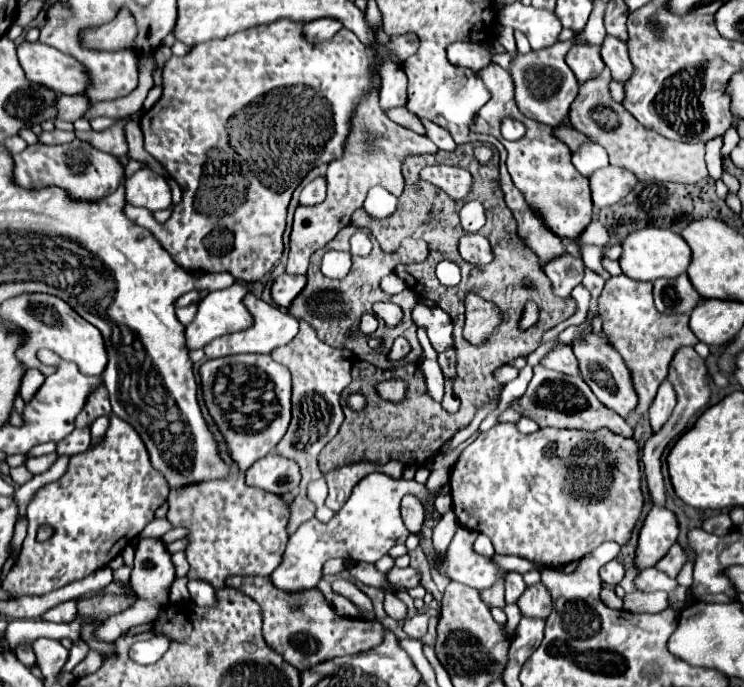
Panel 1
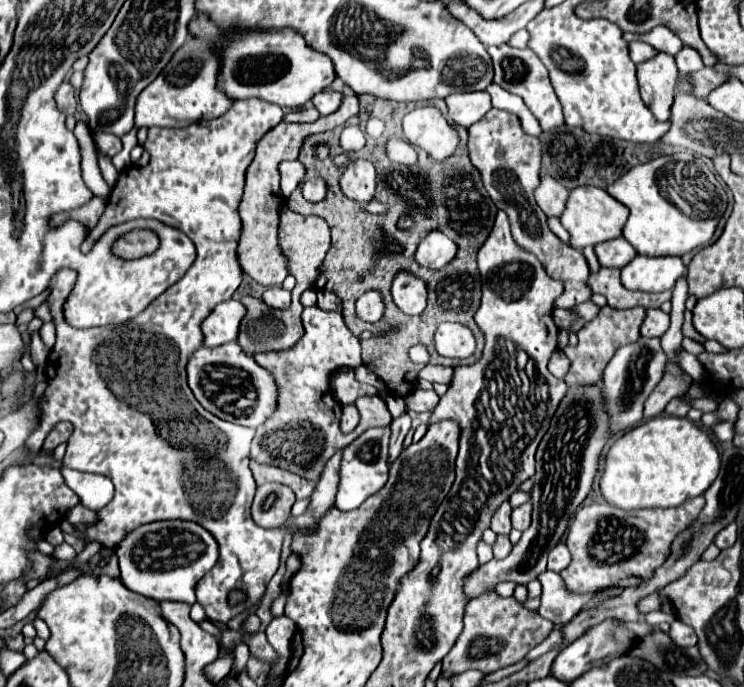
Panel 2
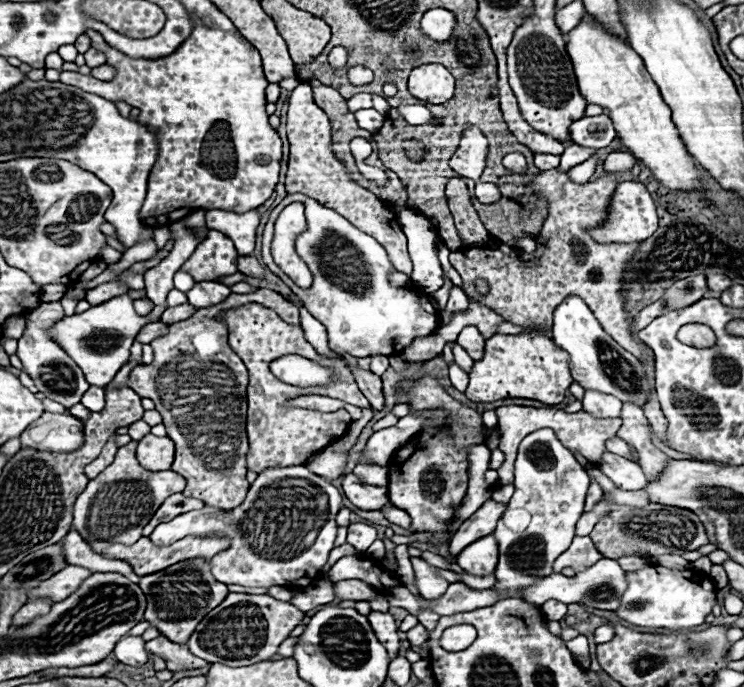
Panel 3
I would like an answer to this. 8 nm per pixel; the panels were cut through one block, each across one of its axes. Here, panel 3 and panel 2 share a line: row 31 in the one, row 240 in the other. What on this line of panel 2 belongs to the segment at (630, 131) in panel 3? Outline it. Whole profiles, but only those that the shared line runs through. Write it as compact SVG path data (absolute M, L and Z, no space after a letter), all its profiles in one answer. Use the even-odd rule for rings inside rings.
M578 186L570 192L568 202L566 202L566 210L560 216L560 222L572 236L570 244L574 248L582 250L586 246L618 238L622 234L624 224L626 224L626 216L628 216L628 208L618 204L618 200L614 200L606 190L596 188L596 186Z

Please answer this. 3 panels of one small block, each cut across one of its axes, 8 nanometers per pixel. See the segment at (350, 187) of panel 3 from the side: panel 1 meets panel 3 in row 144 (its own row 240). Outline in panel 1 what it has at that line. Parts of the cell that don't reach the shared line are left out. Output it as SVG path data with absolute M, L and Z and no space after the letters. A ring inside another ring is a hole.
M370 66L370 78L372 78L372 90L360 100L352 114L350 122L350 134L344 144L344 154L338 160L332 160L328 164L326 182L328 182L328 196L324 202L314 206L298 206L294 214L294 226L290 234L290 254L286 272L288 274L306 274L310 256L328 244L342 228L350 224L350 216L354 210L358 210L366 198L366 192L372 186L386 186L388 192L394 196L400 196L404 192L404 180L402 180L402 160L414 154L434 154L438 152L438 146L422 134L416 134L396 122L392 122L386 112L378 104L378 92L380 92L380 76Z

